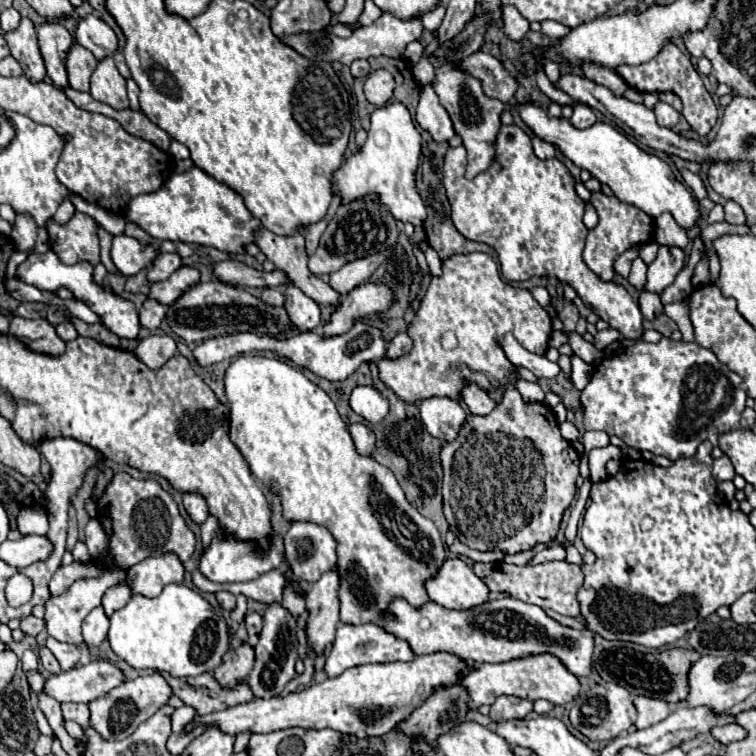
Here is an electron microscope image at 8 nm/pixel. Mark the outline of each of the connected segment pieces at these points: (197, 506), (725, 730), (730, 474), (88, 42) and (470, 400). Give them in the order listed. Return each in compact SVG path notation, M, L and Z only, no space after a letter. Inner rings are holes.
M184 494L184 508L186 508L188 516L196 524L206 522L206 518L208 518L208 506L206 506L204 498L200 498L198 494Z
M728 724L728 726L720 726L720 728L712 730L712 736L722 744L730 744L730 742L744 740L748 736L748 732L738 724Z
M722 454L720 458L714 460L712 476L716 478L716 482L724 482L724 480L732 480L734 478L734 466L732 466L732 462L730 462L730 458L726 454Z
M92 14L78 22L76 40L84 48L88 48L98 60L110 58L118 50L118 38L116 38L114 30L104 20L100 20Z
M472 384L462 390L462 398L464 398L466 406L470 408L470 412L476 416L486 416L496 408L496 402L484 390L480 390L478 386L472 386Z

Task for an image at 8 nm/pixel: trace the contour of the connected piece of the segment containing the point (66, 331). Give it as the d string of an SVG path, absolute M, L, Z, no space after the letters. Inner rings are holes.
M70 321L58 324L55 329L56 332L58 332L58 336L60 336L60 338L65 342L74 340L74 338L78 336L76 328L74 328L73 324Z

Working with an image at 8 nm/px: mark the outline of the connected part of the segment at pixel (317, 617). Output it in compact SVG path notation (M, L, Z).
M330 570L328 574L324 574L324 578L310 584L306 594L306 638L316 656L322 654L328 644L332 644L336 624L340 622L340 602L336 602L338 580L340 578L336 578L336 570Z

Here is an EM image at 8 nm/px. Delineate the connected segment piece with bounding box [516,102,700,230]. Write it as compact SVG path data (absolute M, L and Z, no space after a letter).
M536 102L516 104L522 120L534 130L536 136L542 140L558 146L566 158L570 158L576 166L586 168L596 180L602 184L608 184L618 200L624 204L636 206L638 210L646 212L652 218L658 218L660 214L668 212L674 216L674 220L684 228L690 230L698 218L700 218L700 204L694 200L694 196L686 190L686 186L674 176L670 166L660 160L654 154L648 154L640 150L632 140L628 140L622 132L618 132L614 126L596 122L594 126L586 130L578 130L570 124L570 120L564 118L548 118L546 110L538 106Z

